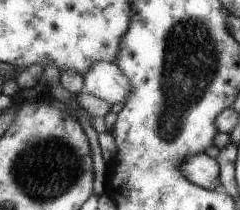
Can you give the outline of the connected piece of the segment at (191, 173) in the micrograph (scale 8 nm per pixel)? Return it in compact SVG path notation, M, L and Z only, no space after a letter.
M204 153L189 155L181 161L181 175L184 175L192 184L208 189L220 191L219 167L216 159Z

